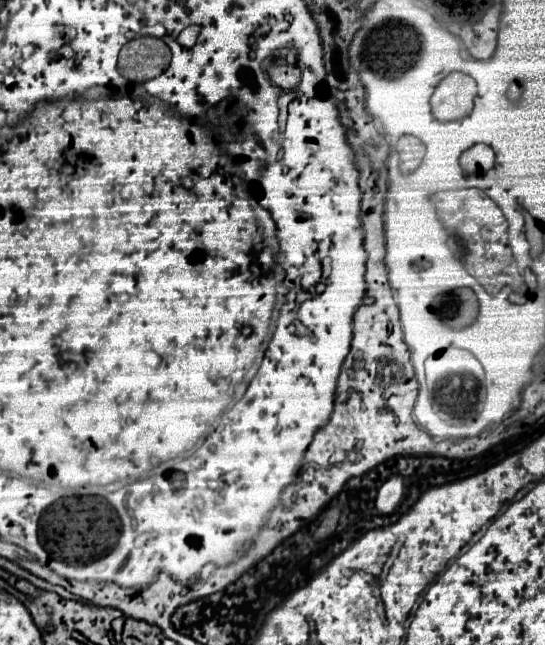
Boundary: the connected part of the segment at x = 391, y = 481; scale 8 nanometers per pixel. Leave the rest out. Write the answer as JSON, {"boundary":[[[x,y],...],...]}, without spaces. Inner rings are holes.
{"boundary":[[[390,476],[380,488],[378,488],[378,496],[376,496],[376,510],[380,514],[392,514],[402,498],[402,490],[404,490],[404,482],[402,476]]]}

